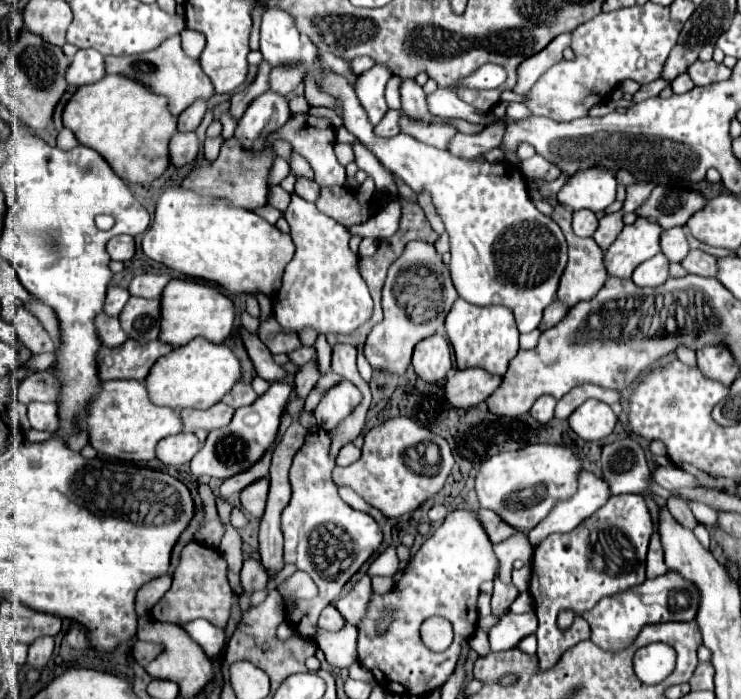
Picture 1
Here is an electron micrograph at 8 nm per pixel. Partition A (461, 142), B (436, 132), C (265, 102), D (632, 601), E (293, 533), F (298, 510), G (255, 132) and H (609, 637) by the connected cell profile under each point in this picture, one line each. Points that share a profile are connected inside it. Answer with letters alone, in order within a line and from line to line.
A
B
C G
D H
E F

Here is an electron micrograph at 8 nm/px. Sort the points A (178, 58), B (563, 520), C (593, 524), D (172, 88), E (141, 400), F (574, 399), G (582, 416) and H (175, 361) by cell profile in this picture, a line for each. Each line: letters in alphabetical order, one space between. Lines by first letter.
A D
B
C
E
F
G
H

